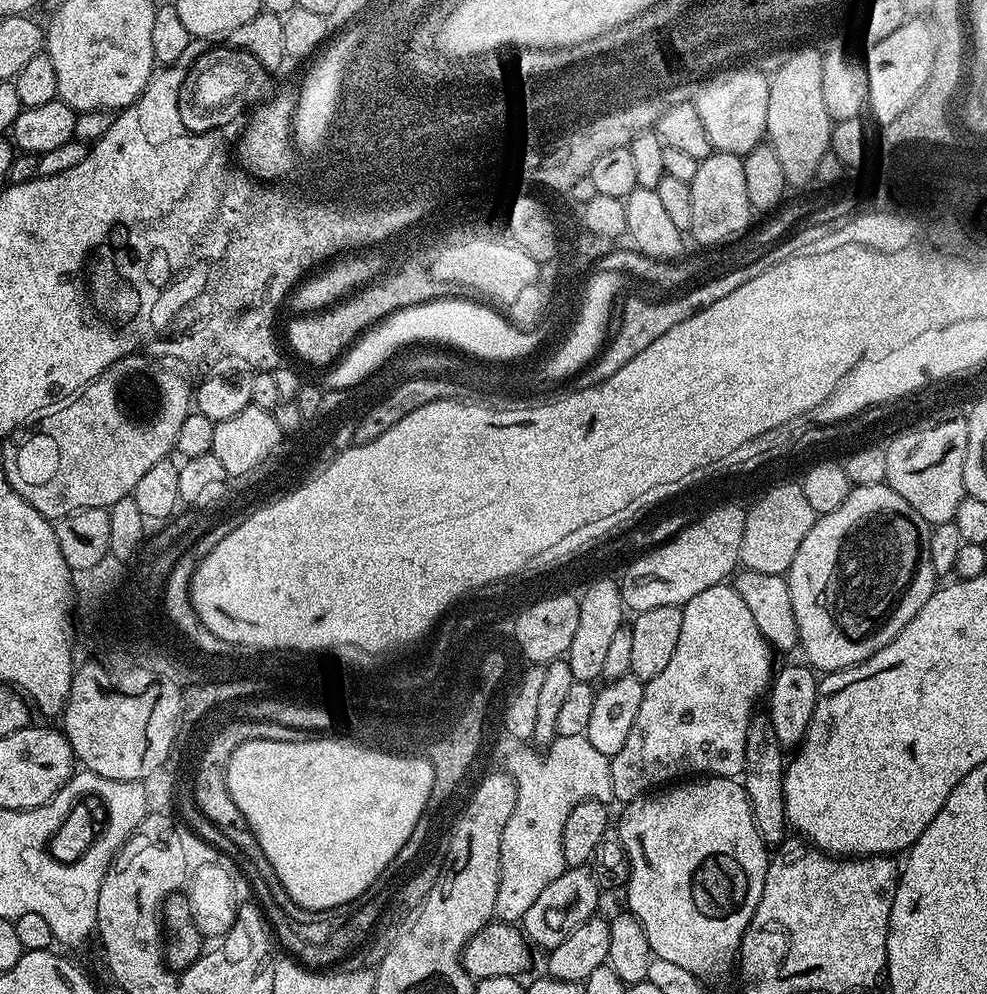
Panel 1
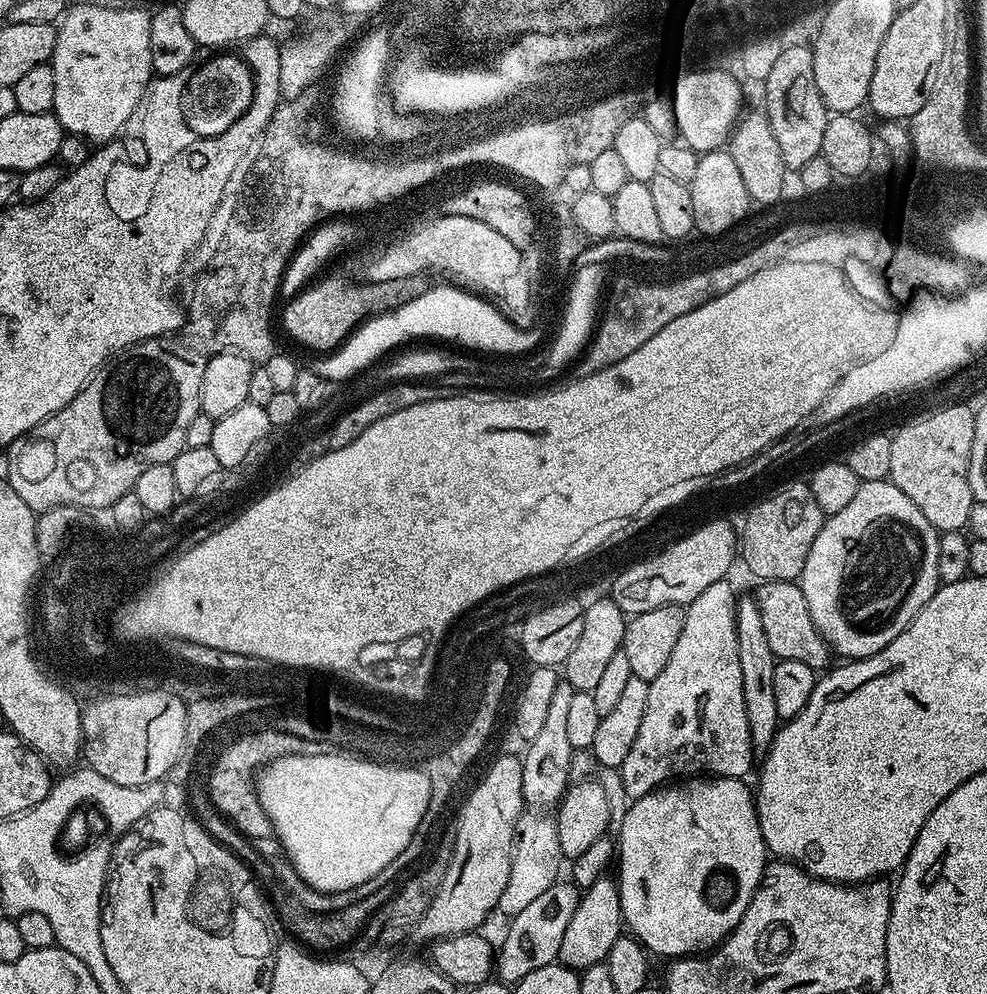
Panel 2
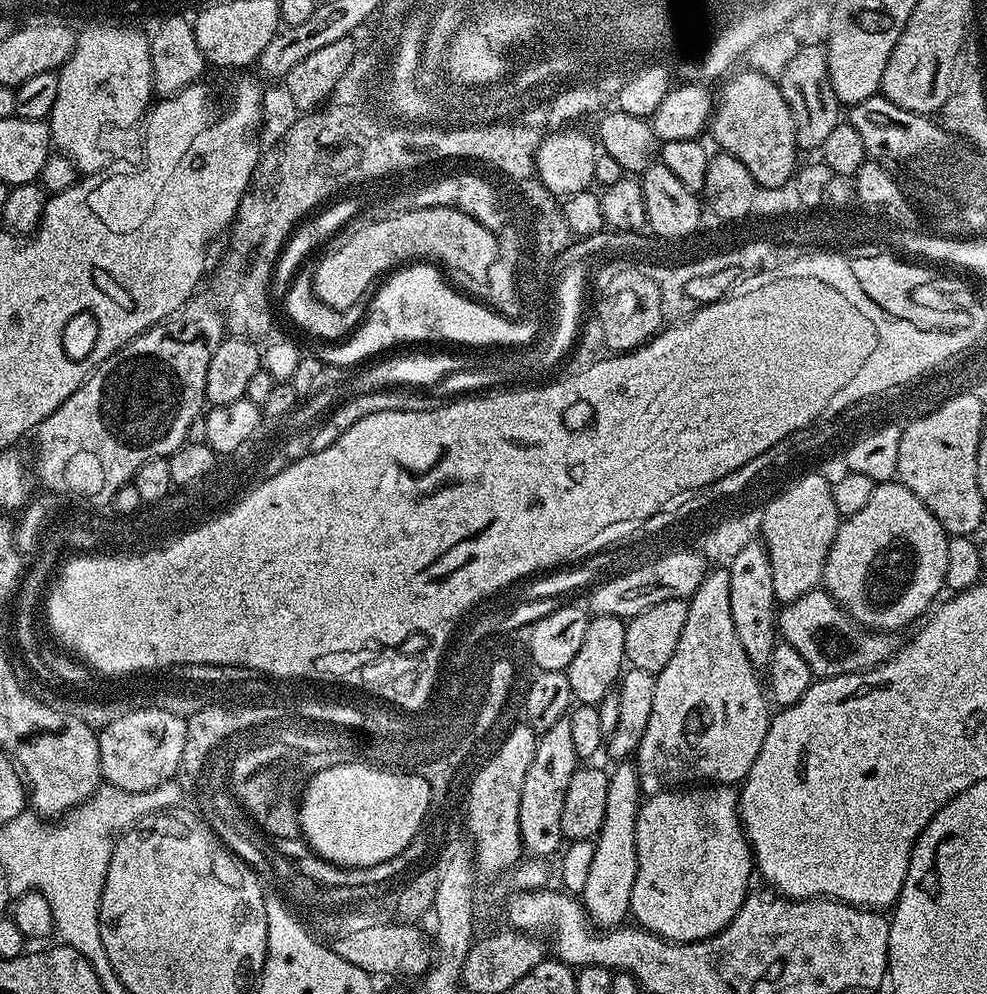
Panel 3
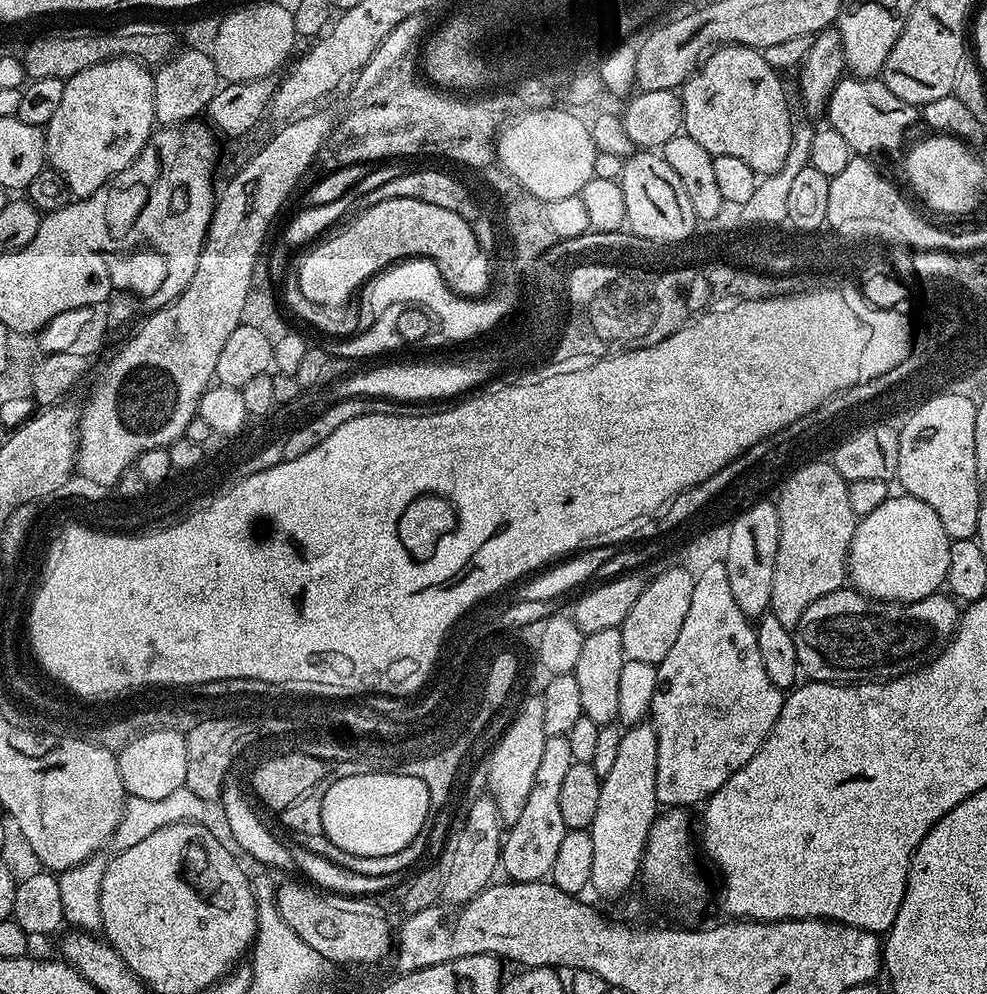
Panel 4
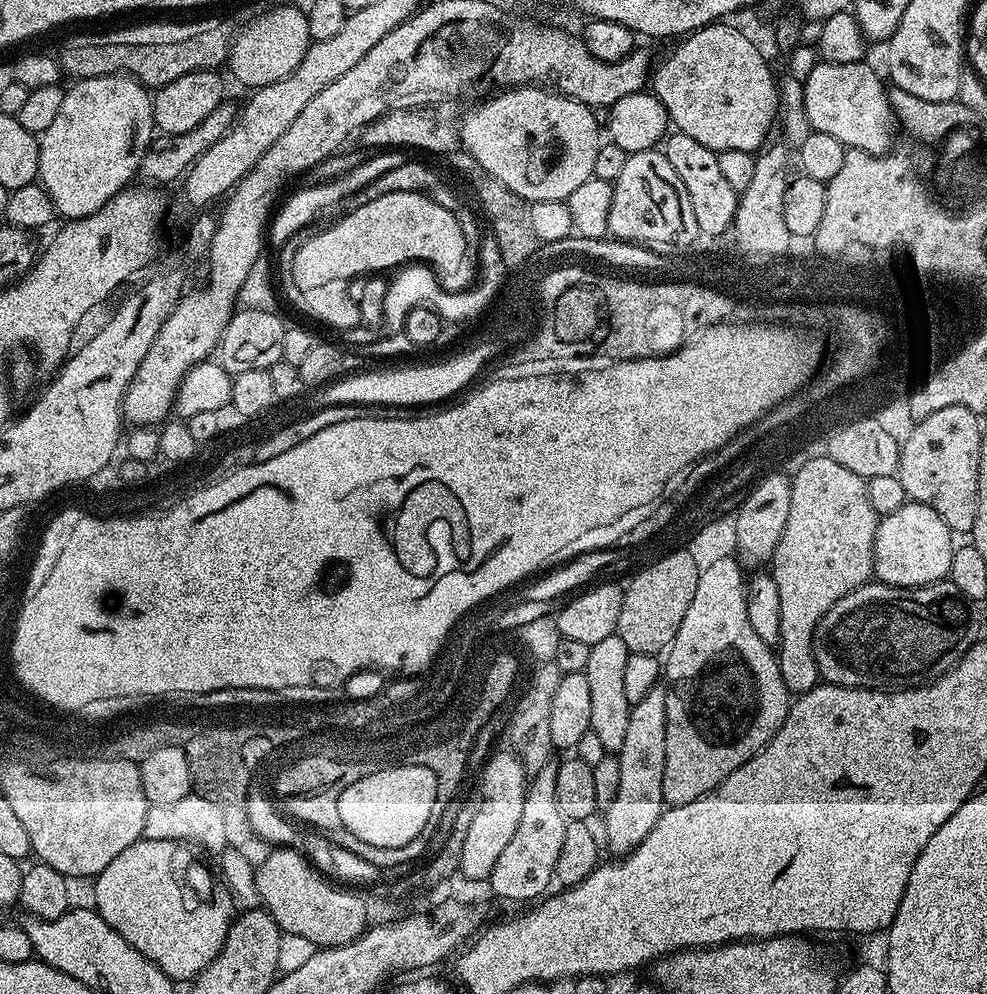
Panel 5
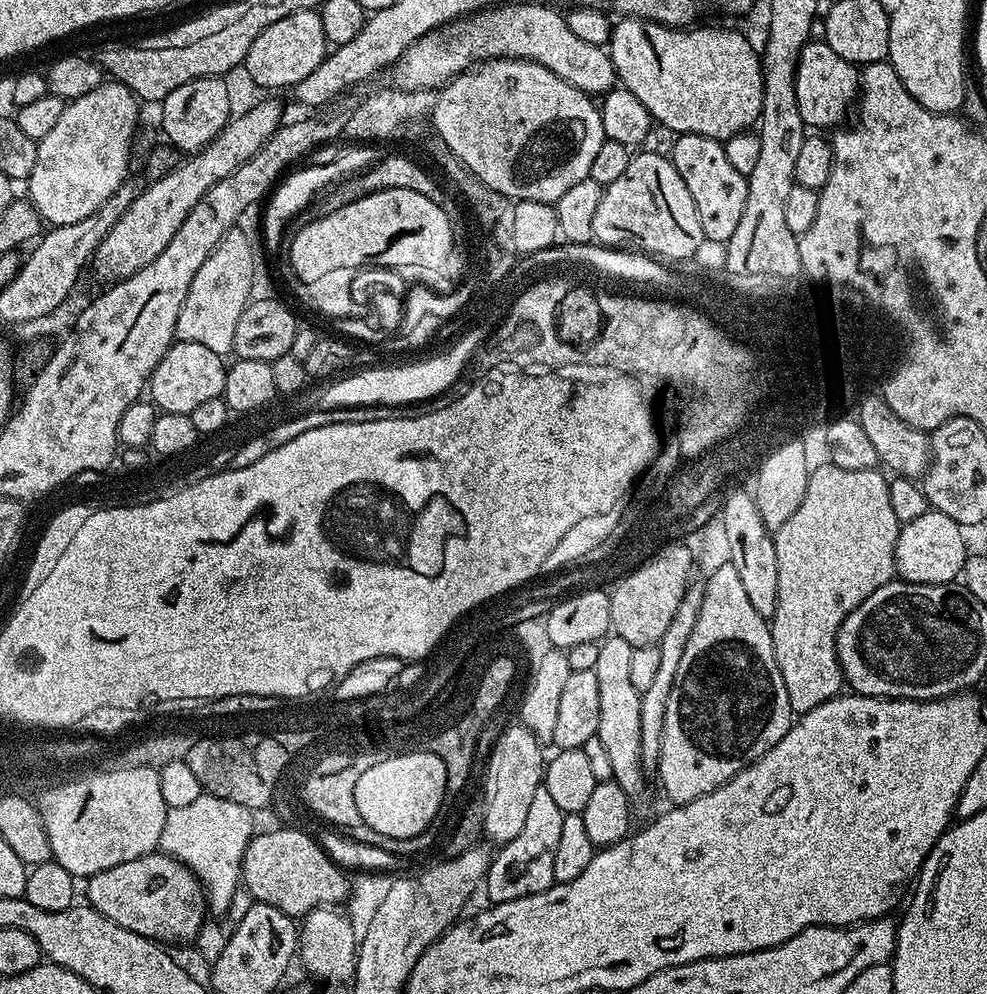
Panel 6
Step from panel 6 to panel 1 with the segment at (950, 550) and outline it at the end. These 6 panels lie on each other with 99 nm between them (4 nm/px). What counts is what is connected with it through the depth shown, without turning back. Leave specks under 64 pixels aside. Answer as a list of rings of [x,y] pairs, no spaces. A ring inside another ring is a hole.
[[[887,483],[853,487],[852,493],[848,495],[846,502],[842,502],[842,506],[838,506],[838,510],[817,515],[814,526],[810,526],[810,534],[802,538],[802,546],[798,546],[798,554],[794,554],[794,562],[790,562],[786,579],[790,586],[790,602],[794,606],[794,618],[798,622],[800,635],[798,648],[799,651],[804,651],[803,659],[821,673],[840,672],[843,668],[854,666],[870,658],[878,650],[882,650],[882,646],[889,644],[906,626],[906,622],[910,622],[910,618],[914,618],[914,614],[918,614],[918,610],[926,606],[926,602],[936,591],[938,577],[934,574],[934,566],[930,566],[930,526],[924,521],[922,514],[918,514],[918,510],[914,510],[914,506],[910,506],[910,502],[906,502],[906,498],[902,498],[893,488],[889,488]]]

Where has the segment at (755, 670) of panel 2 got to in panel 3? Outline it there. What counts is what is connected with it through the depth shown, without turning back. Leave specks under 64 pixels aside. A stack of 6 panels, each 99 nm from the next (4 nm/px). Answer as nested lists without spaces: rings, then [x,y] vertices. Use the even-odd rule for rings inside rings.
[[[759,539],[750,540],[735,555],[727,570],[730,574],[730,618],[734,618],[734,634],[738,634],[738,642],[742,642],[742,650],[746,650],[746,658],[750,658],[752,667],[757,670],[767,669],[771,652],[778,643],[778,601],[774,594],[774,578],[770,574],[770,558],[763,543]]]

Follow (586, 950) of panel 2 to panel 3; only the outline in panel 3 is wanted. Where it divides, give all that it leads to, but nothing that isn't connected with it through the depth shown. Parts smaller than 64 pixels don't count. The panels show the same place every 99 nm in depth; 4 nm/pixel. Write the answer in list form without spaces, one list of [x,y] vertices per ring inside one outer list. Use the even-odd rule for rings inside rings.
[[[620,762],[613,768],[616,769],[611,769],[606,790],[606,818],[602,818],[602,830],[595,838],[594,859],[582,893],[584,911],[601,930],[623,925],[632,911],[630,894],[636,877],[636,819],[642,800],[635,763]]]

